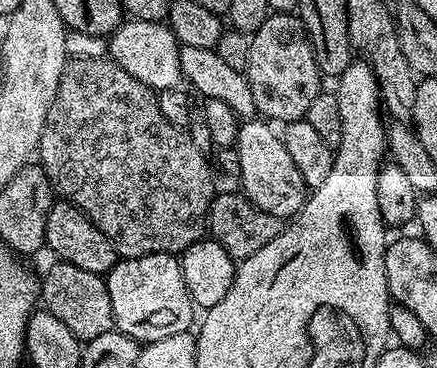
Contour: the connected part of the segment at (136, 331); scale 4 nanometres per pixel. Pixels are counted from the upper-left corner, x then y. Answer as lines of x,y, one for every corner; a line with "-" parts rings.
152,253
131,259
119,258
104,278
112,301
114,326
120,333
145,345
191,330
190,322
196,308
184,285
182,264
177,254

